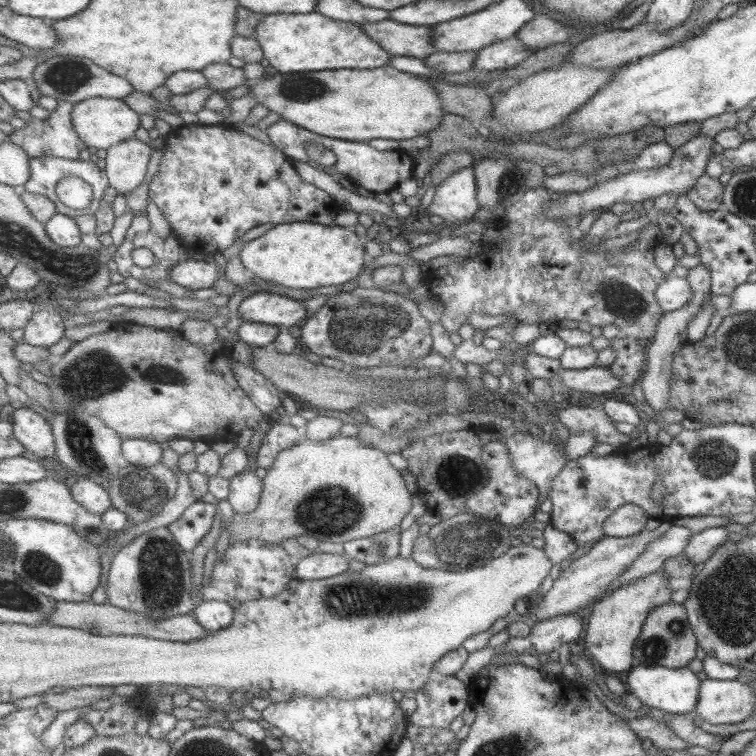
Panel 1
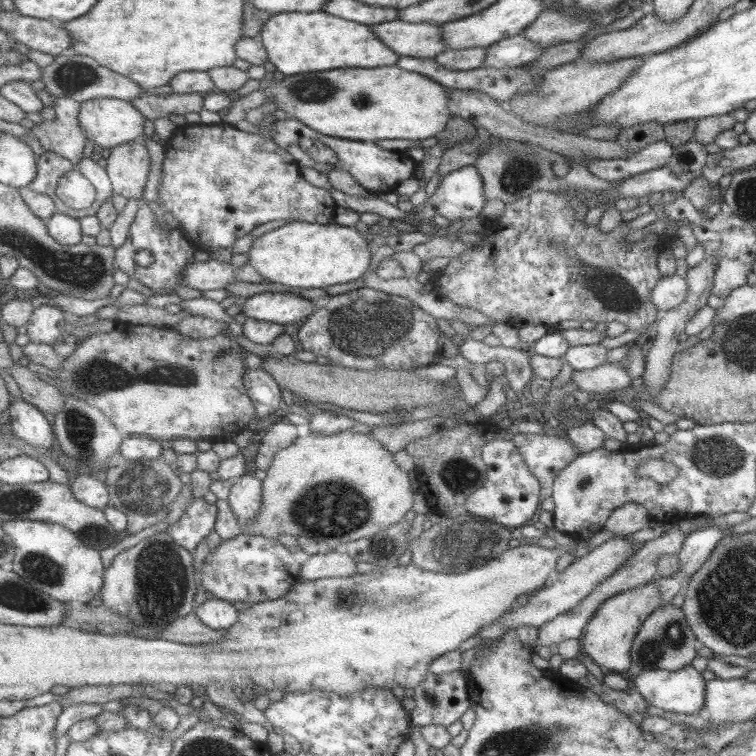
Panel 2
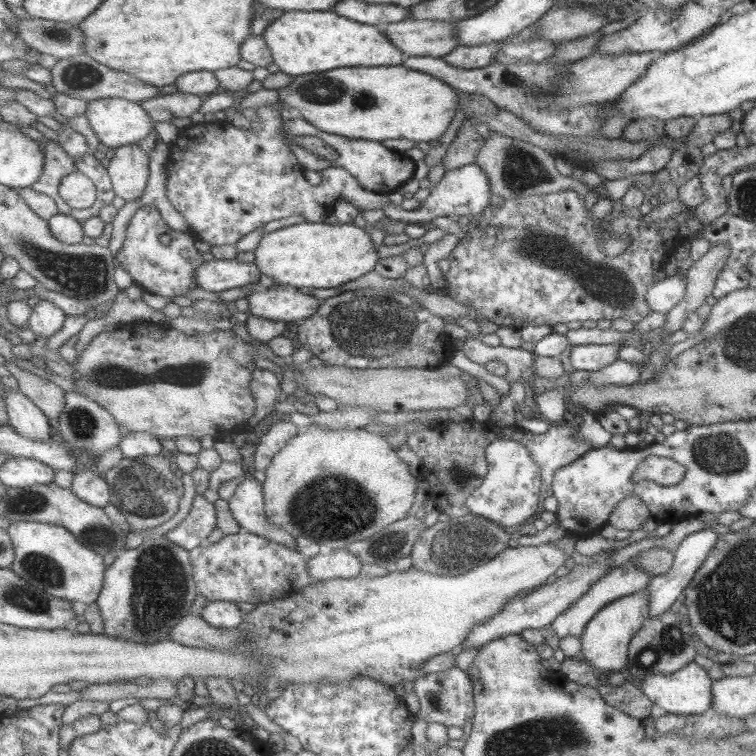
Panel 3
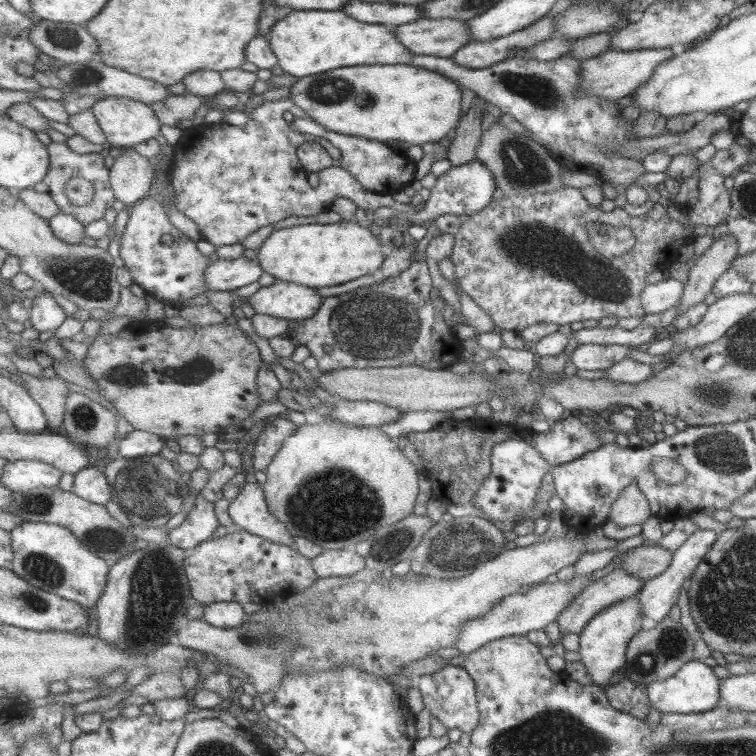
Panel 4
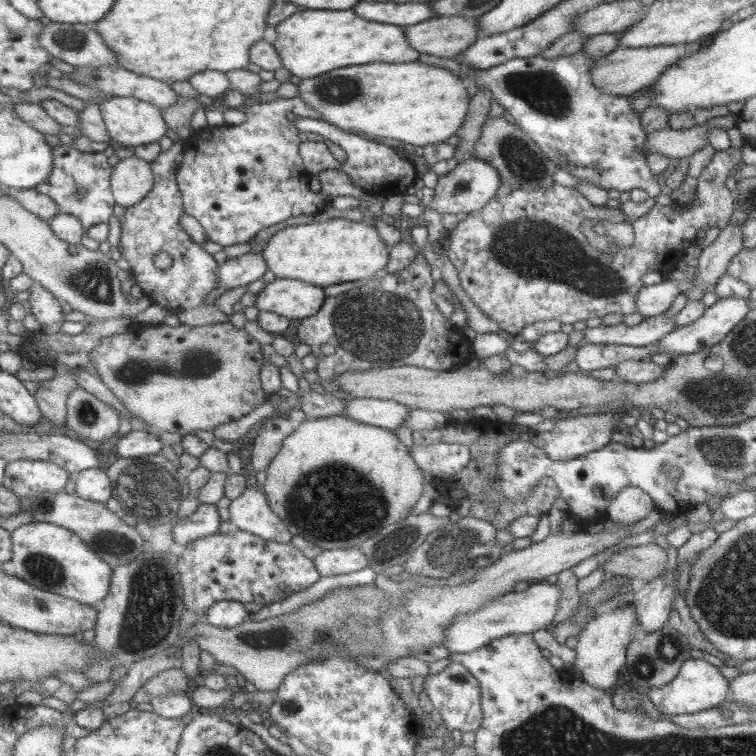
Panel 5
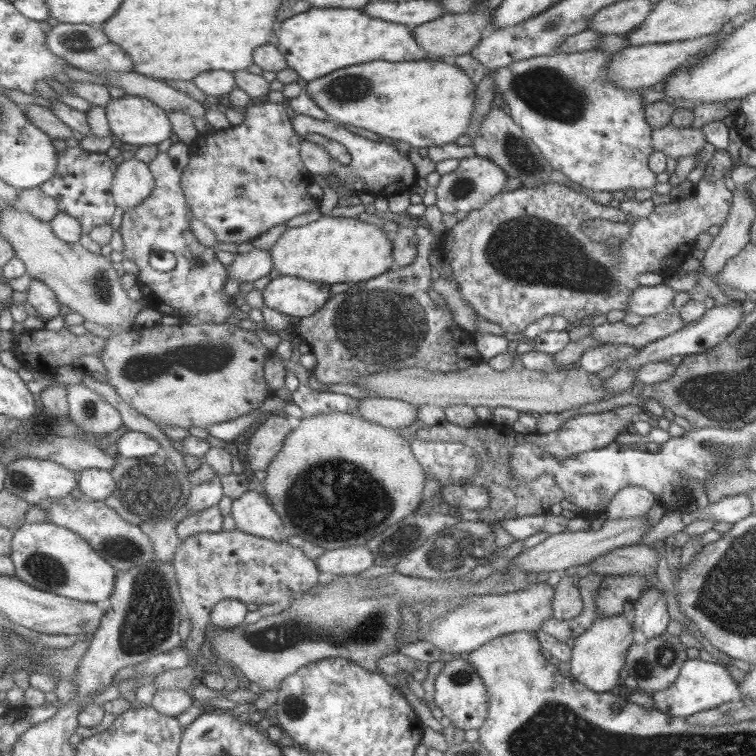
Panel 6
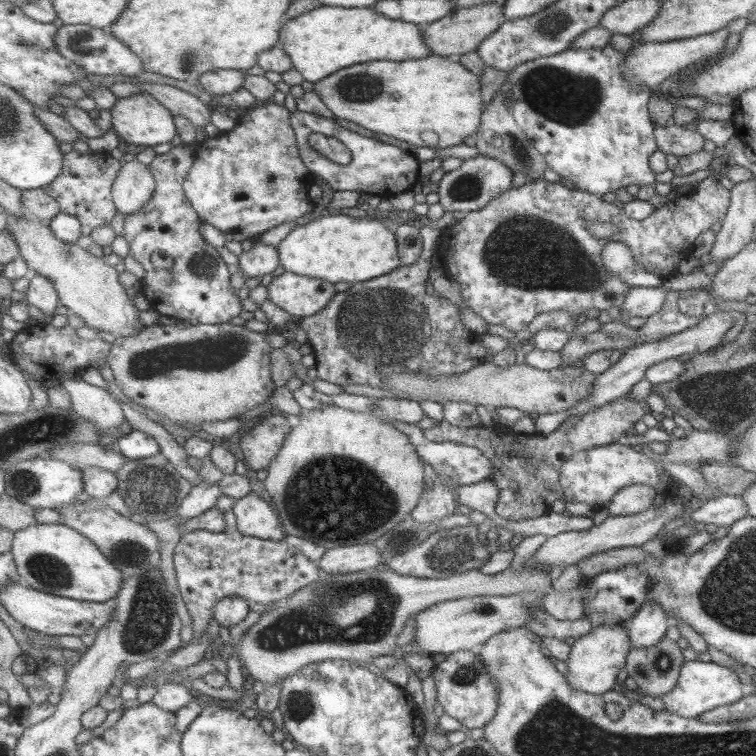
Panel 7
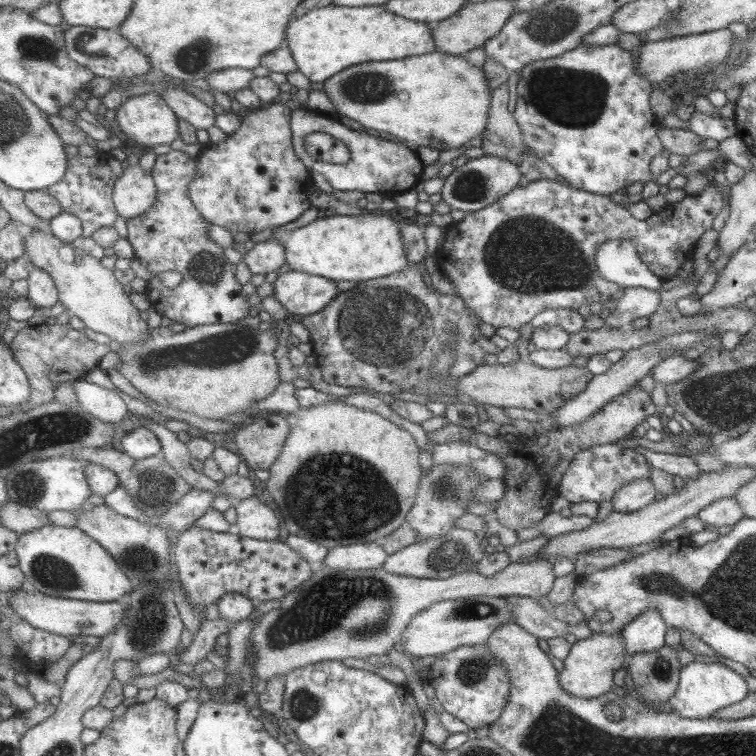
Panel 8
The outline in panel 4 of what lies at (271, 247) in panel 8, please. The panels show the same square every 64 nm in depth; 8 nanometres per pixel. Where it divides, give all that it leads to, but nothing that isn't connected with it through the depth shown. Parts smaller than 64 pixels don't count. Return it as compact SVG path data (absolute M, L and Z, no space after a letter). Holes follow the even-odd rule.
M242 256L231 260L217 259L207 267L206 285L212 291L229 291L259 282L263 271L258 257L253 260Z

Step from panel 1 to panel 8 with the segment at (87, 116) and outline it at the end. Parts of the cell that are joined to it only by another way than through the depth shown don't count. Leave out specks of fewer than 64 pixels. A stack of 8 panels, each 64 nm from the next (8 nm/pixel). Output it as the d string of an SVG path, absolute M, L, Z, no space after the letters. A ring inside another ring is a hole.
M153 91L129 97L120 107L116 108L115 120L125 134L126 142L145 148L157 144L171 144L180 138L178 113L166 103L161 94Z

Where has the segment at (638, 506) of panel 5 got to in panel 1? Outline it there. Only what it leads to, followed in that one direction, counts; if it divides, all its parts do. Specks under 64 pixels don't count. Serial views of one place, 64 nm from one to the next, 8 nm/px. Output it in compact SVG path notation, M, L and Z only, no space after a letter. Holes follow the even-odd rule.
M625 503L618 506L602 524L605 536L624 537L637 534L643 529L649 515L638 506Z

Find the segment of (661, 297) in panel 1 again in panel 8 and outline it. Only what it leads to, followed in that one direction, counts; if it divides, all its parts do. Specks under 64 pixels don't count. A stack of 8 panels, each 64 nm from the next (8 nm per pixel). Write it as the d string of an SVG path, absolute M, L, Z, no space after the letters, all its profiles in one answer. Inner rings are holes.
M625 287L623 295L614 302L615 311L604 320L607 328L626 328L635 318L648 317L655 312L660 301L656 290L641 287Z

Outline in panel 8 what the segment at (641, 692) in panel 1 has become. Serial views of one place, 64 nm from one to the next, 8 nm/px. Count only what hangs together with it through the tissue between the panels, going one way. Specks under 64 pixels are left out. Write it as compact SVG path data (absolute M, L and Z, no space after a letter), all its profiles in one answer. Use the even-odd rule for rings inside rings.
M714 660L712 663L692 661L680 669L677 688L668 702L672 710L683 718L705 719L709 718L712 712L738 703L747 693L743 677L733 669Z

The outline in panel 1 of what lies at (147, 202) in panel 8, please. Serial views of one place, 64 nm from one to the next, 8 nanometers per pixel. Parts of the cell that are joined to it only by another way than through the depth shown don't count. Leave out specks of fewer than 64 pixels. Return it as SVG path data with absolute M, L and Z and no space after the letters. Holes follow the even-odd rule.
M159 136L149 144L133 137L109 148L104 170L110 184L124 196L129 196L145 182L152 152L156 149L165 150L166 144L165 136Z

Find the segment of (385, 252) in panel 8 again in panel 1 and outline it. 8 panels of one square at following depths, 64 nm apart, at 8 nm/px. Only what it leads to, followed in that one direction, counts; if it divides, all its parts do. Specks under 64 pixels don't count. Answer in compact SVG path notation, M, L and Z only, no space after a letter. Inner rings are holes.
M291 222L274 225L266 233L243 244L239 258L252 273L265 280L267 285L281 284L290 289L309 290L319 286L341 286L349 280L353 280L363 272L367 255L365 252L365 238L357 235L353 228L345 228L335 225Z

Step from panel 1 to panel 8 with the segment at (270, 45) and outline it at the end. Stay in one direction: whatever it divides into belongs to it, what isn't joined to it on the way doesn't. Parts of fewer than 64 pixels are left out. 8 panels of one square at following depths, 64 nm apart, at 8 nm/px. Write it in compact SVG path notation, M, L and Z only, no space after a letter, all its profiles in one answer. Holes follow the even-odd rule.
M331 4L311 10L293 20L286 30L286 42L297 61L298 70L312 82L329 80L342 70L371 61L403 60L438 50L433 27L387 11L387 6L343 6Z

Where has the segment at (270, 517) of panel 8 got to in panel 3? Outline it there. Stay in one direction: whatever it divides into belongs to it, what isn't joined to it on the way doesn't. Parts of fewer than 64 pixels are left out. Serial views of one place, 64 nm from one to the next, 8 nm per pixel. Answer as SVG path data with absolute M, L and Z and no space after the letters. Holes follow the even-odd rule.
M245 477L237 492L228 500L230 512L242 530L259 533L289 548L297 549L297 539L293 533L268 522L264 484L255 478Z

